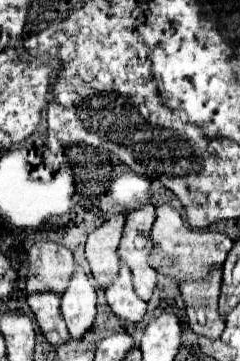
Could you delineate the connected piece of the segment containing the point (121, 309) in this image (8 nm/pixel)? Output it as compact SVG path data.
M120 261L120 271L116 275L116 281L112 281L112 285L104 293L110 309L118 317L130 323L138 323L144 317L146 301L140 301L140 297L136 297L132 285L132 271L128 269L128 265L124 265L124 261Z

